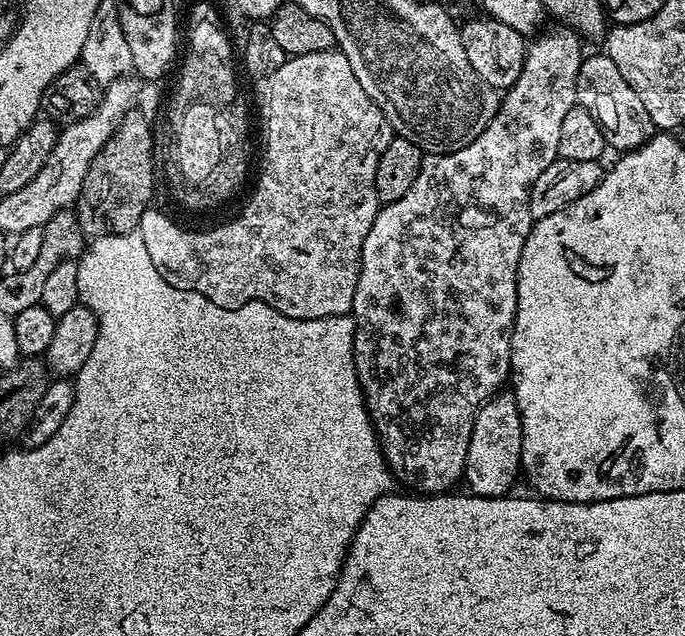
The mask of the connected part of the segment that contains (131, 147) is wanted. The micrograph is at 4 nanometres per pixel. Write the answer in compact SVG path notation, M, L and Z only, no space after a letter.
M139 110L127 112L114 134L98 150L90 170L82 182L74 215L85 237L113 236L139 229L144 211L153 203L152 187L156 184L156 168L152 165L152 128Z

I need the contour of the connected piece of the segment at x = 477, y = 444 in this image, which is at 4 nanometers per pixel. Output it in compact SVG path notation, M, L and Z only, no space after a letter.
M501 390L485 400L474 418L474 430L470 434L470 450L466 450L466 466L463 483L473 496L506 496L522 476L522 418L518 414L516 395Z

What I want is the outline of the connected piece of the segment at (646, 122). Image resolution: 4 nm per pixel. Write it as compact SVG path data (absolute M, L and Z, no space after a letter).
M607 54L600 56L585 55L580 62L576 75L576 98L579 107L588 108L600 124L605 145L609 149L617 148L617 153L633 152L641 148L646 141L652 139L654 129L650 122L650 114L646 114L646 106L642 106L638 94L630 87L630 82L622 78L618 66Z

